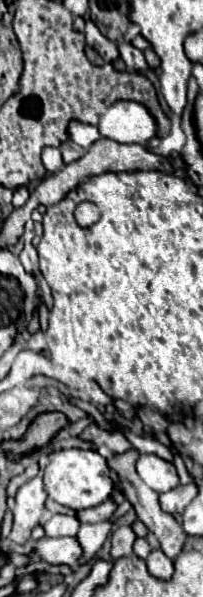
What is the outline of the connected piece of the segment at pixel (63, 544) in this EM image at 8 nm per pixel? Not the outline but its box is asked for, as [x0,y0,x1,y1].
[35,537,83,567]

